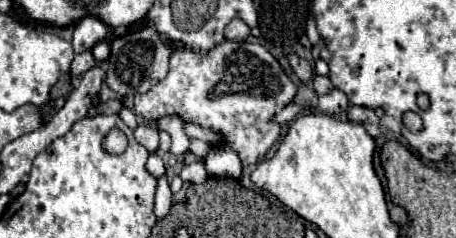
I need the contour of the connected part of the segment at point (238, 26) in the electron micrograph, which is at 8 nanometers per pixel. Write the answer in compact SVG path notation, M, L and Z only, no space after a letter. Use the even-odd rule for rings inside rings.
M233 19L233 21L225 27L225 39L245 41L247 37L249 37L249 27L247 27L241 19Z

